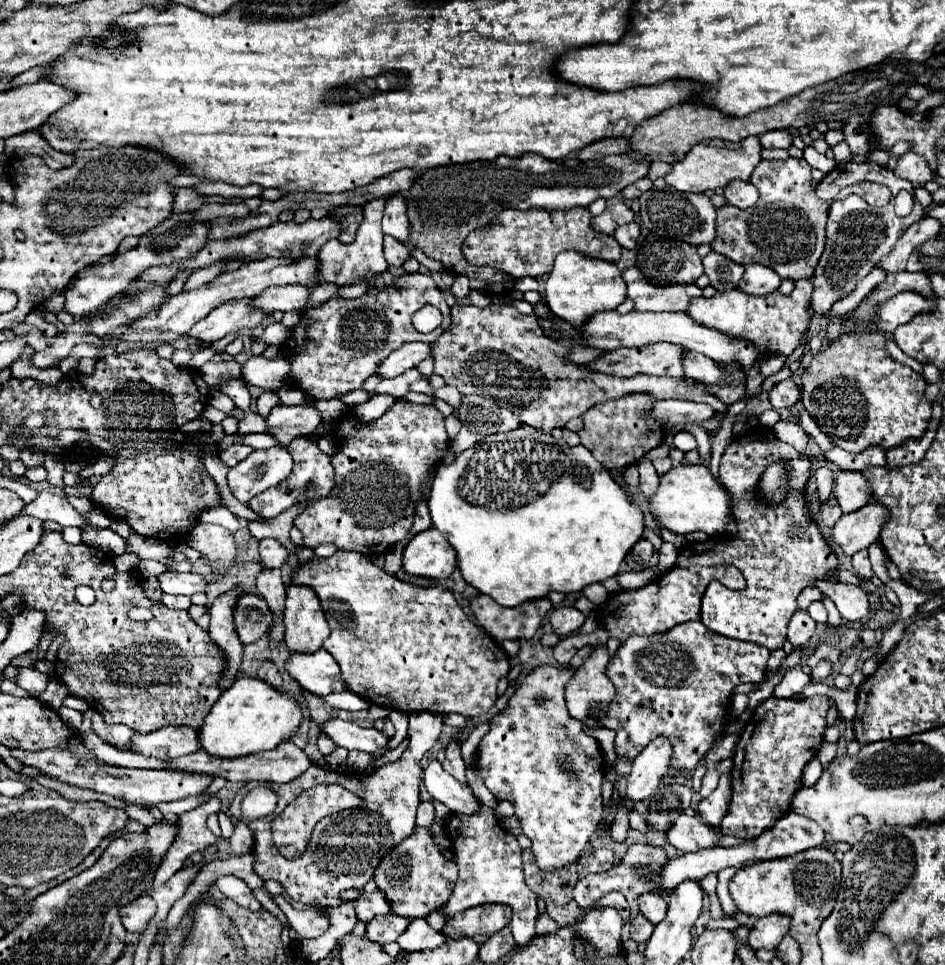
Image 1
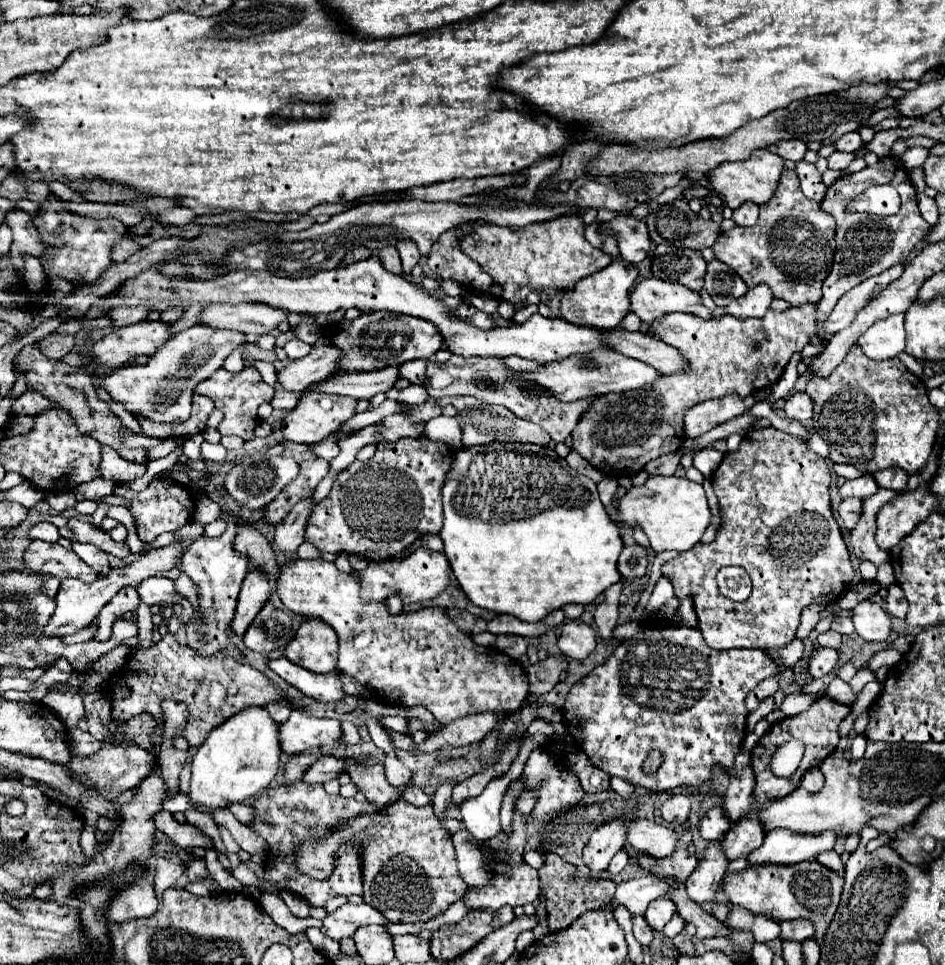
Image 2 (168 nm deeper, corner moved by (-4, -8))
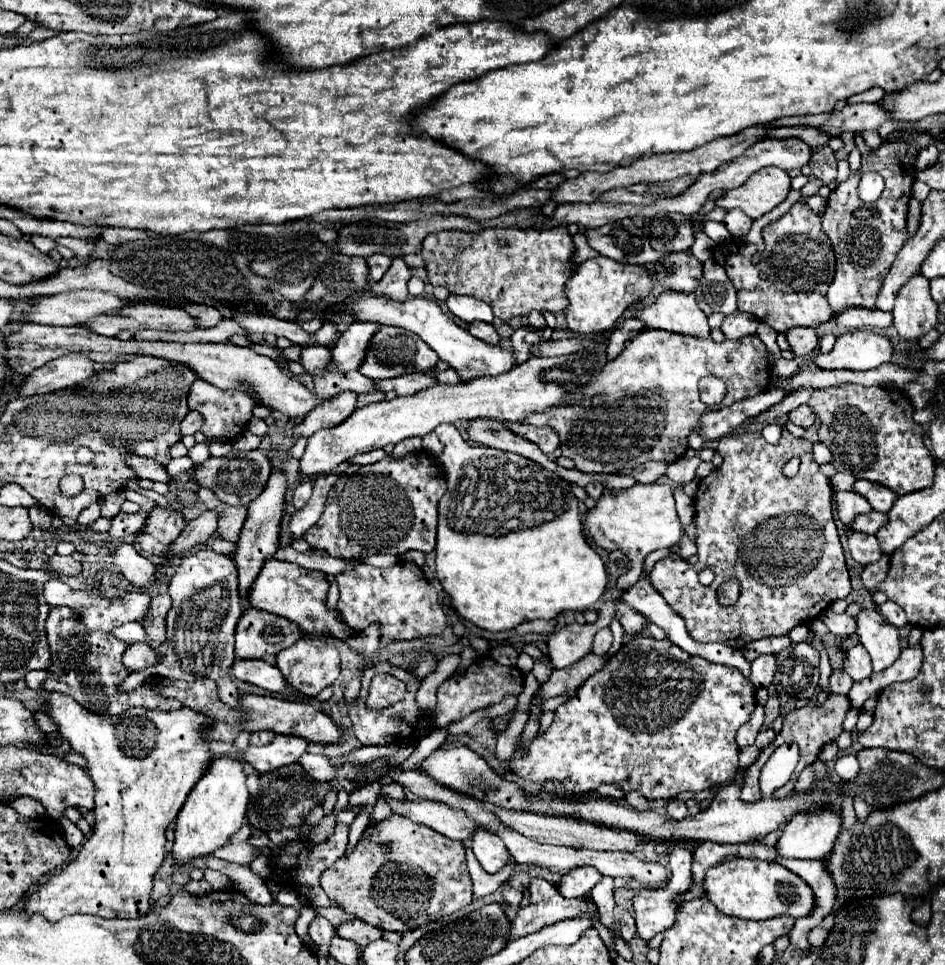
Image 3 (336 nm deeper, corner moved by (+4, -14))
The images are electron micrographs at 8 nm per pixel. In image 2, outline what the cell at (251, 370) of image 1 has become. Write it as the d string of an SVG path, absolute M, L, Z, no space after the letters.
M321 336L309 356L293 360L291 364L277 370L277 384L285 392L303 394L311 384L325 380L337 368L337 348L329 338Z

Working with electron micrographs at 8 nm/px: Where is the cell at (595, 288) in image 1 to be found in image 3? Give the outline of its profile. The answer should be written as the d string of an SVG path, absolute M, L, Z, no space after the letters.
M597 256L577 266L573 276L565 284L565 294L569 298L569 306L565 310L567 326L575 334L599 334L613 330L623 312L647 298L653 290L653 278L645 266L617 264L615 260Z

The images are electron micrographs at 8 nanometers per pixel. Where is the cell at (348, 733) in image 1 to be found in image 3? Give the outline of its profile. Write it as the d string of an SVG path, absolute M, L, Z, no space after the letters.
M275 736L267 746L247 746L239 760L251 764L259 774L273 772L287 764L293 764L303 752L307 752L307 746L309 742L297 736Z

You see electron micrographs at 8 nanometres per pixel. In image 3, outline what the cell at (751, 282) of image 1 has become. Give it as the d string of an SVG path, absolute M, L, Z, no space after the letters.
M733 312L729 314L725 320L723 320L723 326L721 326L721 332L725 334L725 338L729 340L739 340L743 336L749 336L749 334L755 334L757 330L757 318L755 316L745 316L745 312Z

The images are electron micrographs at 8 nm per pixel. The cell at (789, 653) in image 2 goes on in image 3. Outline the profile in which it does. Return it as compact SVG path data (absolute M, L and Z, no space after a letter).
M763 654L751 662L751 684L755 688L767 688L775 676L775 656Z

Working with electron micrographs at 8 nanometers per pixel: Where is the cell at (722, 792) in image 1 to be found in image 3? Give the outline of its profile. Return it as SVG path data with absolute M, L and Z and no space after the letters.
M677 844L675 850L671 852L671 862L669 862L671 878L669 878L669 882L663 884L663 886L657 886L657 888L643 886L635 894L635 898L633 898L633 908L635 908L633 916L635 916L635 924L637 924L637 936L641 940L649 942L655 934L665 932L665 930L669 930L675 924L675 914L677 914L677 908L679 908L679 898L693 888L691 858L693 858L691 850L685 844Z

